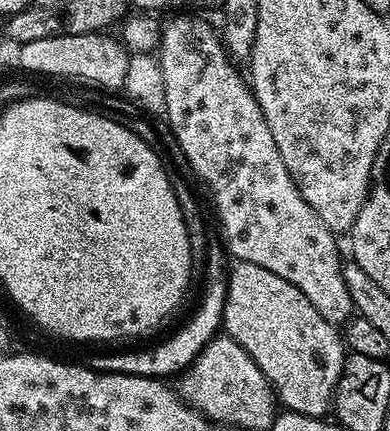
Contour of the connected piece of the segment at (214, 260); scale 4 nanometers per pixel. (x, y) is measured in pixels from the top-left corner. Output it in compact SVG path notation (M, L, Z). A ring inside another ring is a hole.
M210 238L207 243L206 279L201 287L203 295L197 309L175 333L149 349L97 355L90 360L88 359L88 368L100 373L131 374L134 377L154 377L156 379L167 379L169 375L182 374L222 328L229 276L225 259L227 260L227 253L222 242L218 238Z

